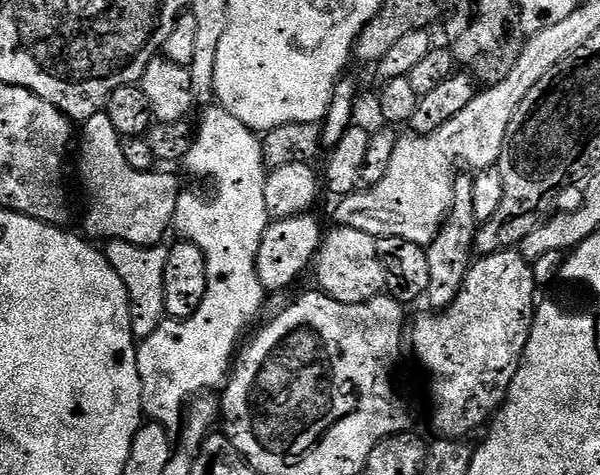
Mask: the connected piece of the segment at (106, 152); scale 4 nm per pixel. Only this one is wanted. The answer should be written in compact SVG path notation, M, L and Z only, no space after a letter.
M105 111L88 118L81 130L80 174L88 194L85 233L91 239L98 237L133 246L161 245L164 236L171 231L173 210L182 193L177 178L160 170L132 168L124 159L122 137Z

